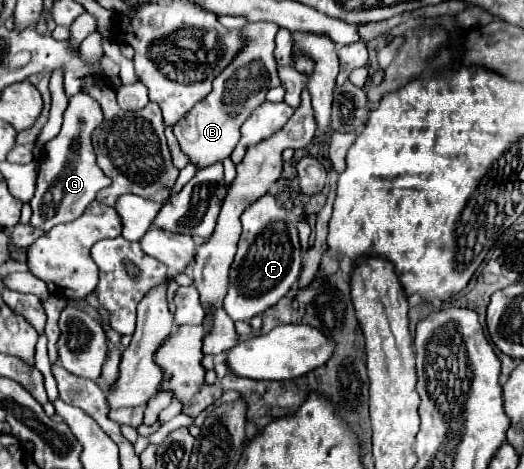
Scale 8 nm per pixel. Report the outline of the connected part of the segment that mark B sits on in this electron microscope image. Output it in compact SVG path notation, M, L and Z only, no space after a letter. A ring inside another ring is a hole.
M249 23L241 29L247 39L243 53L213 81L213 91L199 101L179 123L175 123L173 133L179 141L181 151L189 157L189 161L197 167L197 171L215 165L231 155L239 141L239 127L245 121L245 115L253 113L259 107L259 95L265 95L269 89L279 85L279 77L275 71L275 33L279 25L275 23ZM229 109L237 109L237 115L229 115Z

